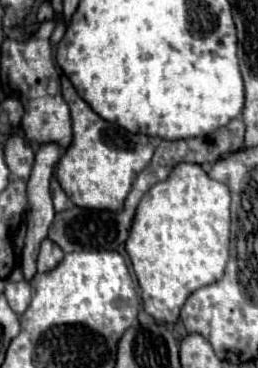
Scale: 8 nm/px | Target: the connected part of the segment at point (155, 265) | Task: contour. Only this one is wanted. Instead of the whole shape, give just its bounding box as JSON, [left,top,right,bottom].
[125,163,231,323]

